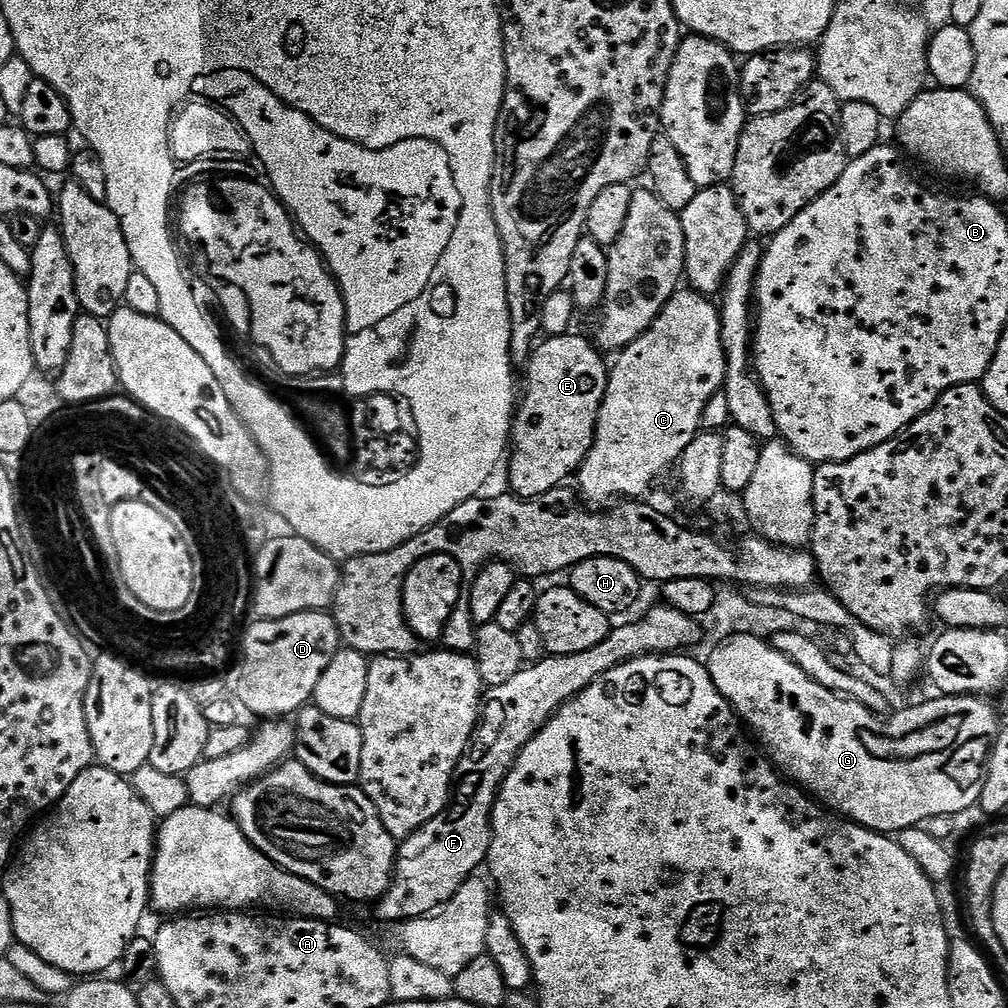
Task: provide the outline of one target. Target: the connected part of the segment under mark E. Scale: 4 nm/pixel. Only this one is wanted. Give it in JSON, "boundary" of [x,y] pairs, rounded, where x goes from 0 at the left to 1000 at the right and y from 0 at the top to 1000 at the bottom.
{"boundary":[[[564,331],[563,333],[546,333],[537,336],[531,342],[530,348],[523,358],[524,374],[520,377],[520,389],[518,385],[518,396],[515,398],[514,404],[510,409],[510,420],[508,422],[508,431],[506,434],[506,455],[504,460],[504,480],[509,489],[515,492],[518,496],[535,497],[536,493],[541,492],[543,488],[551,488],[553,484],[561,479],[560,476],[563,471],[574,469],[575,461],[579,459],[579,455],[583,453],[583,447],[587,444],[587,438],[591,436],[591,416],[595,410],[595,404],[599,398],[601,391],[601,383],[603,382],[604,362],[599,362],[600,354],[597,352],[596,346],[592,344],[586,336],[583,337],[579,333],[571,333],[572,331]]]}

